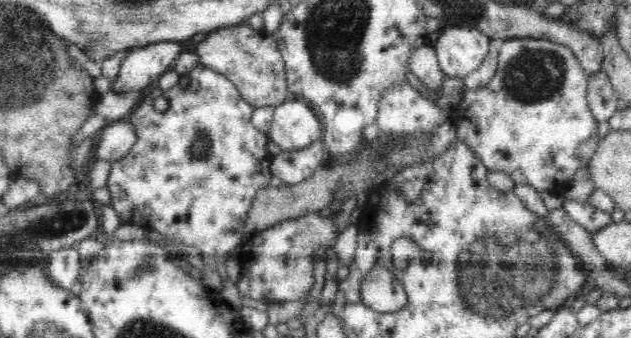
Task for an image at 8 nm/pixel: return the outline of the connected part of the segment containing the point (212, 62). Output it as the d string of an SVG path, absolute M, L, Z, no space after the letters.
M246 23L224 26L208 33L206 39L199 43L196 53L200 65L210 67L230 79L242 99L250 103L253 109L275 108L287 99L285 62L273 35L254 30Z

